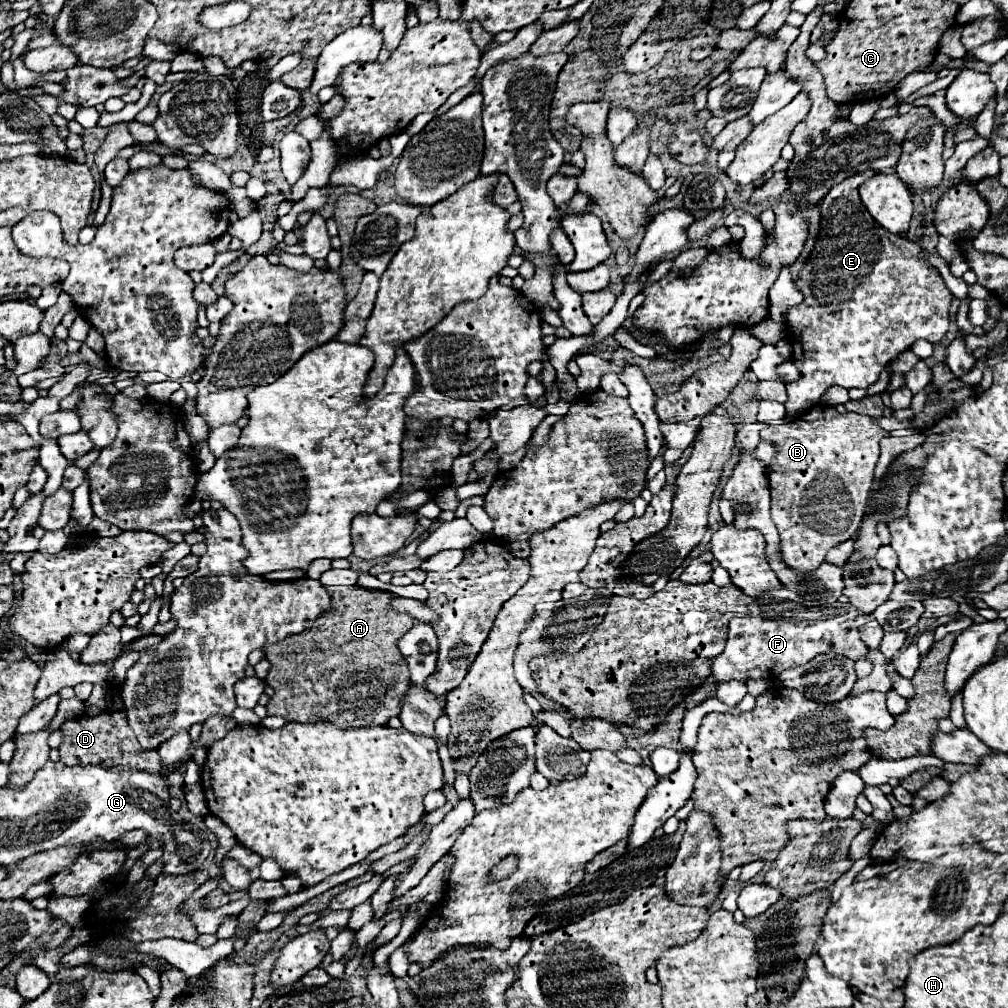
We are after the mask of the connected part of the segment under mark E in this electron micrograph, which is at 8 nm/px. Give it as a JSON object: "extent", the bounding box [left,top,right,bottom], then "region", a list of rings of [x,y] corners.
{"extent":[784,171,954,417],"region":[[[874,171],[850,175],[846,181],[832,187],[832,191],[828,191],[828,195],[820,201],[820,235],[808,263],[796,281],[804,301],[798,307],[792,307],[786,317],[790,343],[794,347],[792,361],[802,373],[800,381],[786,383],[788,401],[784,405],[788,417],[798,417],[808,411],[820,401],[820,395],[824,395],[828,387],[838,385],[844,389],[866,389],[874,385],[880,371],[902,351],[910,349],[916,339],[938,343],[948,333],[950,303],[954,297],[944,285],[940,273],[922,257],[920,245],[912,243],[910,239],[898,237],[900,247],[896,247],[890,241],[892,233],[872,219],[858,195],[858,187],[874,175]]]}

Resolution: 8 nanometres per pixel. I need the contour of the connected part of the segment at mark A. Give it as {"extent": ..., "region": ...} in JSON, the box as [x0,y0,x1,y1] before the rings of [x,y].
{"extent":[264,585,414,729],"region":[[[360,585],[326,587],[326,591],[332,599],[332,607],[314,621],[312,629],[290,635],[272,647],[264,647],[264,655],[272,665],[266,683],[274,687],[274,695],[266,705],[268,715],[280,715],[296,723],[330,721],[340,729],[388,725],[390,717],[400,715],[400,699],[410,687],[410,671],[396,643],[400,635],[414,627],[414,619],[408,613],[392,609],[390,601],[396,595],[390,591],[374,591]]]}

